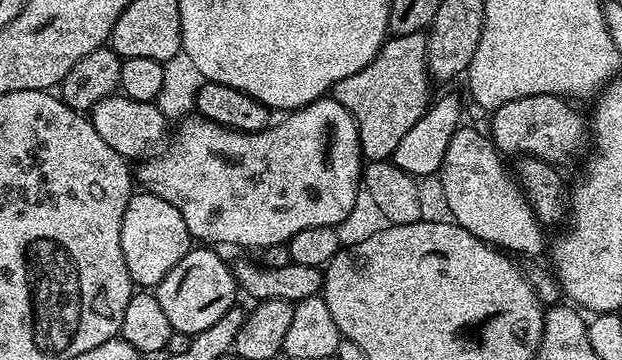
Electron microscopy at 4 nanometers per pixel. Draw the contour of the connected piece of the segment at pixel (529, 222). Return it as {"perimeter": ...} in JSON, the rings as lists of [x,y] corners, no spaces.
{"perimeter":[[[457,127],[447,137],[449,140],[444,148],[444,161],[438,169],[443,193],[446,194],[455,223],[505,253],[517,252],[520,256],[528,256],[524,258],[540,258],[536,256],[543,252],[545,255],[545,229],[528,204],[524,190],[514,179],[509,165],[508,168],[504,165],[505,157],[485,133],[483,136],[476,128],[464,127]]]}

